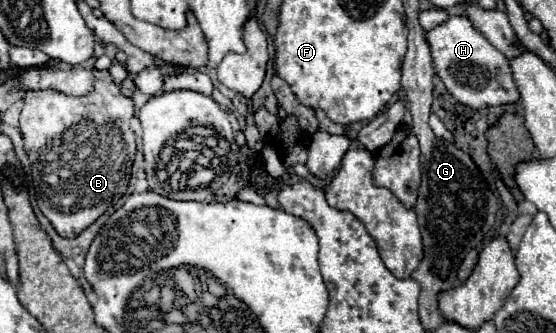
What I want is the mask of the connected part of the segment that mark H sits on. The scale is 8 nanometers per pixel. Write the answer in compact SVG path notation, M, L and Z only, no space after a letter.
M450 16L448 22L436 26L426 34L426 40L432 50L436 74L446 84L448 92L456 96L462 104L472 108L488 108L488 106L504 106L514 104L520 98L516 88L510 60L498 52L466 16Z

